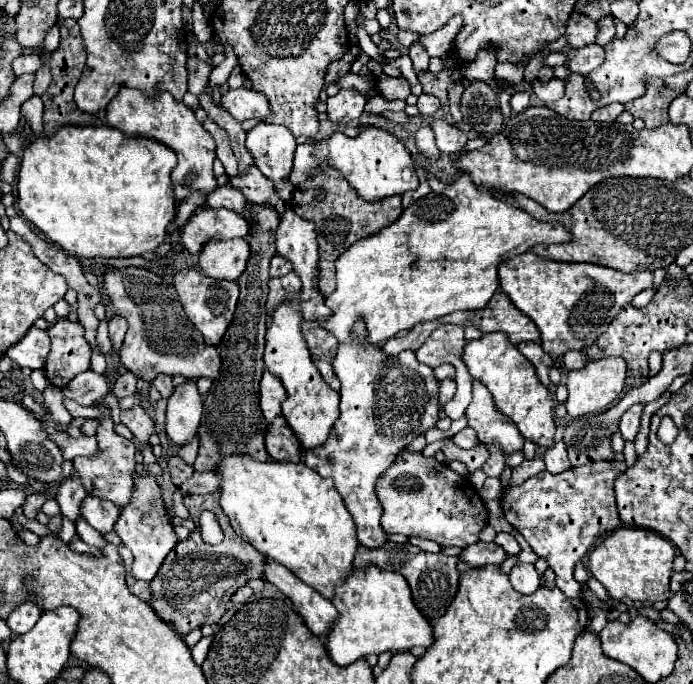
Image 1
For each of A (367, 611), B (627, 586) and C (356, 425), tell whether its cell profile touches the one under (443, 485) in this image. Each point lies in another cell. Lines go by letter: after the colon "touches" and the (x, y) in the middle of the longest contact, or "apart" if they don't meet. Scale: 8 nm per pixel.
A: apart
B: apart
C: touches (377, 493)

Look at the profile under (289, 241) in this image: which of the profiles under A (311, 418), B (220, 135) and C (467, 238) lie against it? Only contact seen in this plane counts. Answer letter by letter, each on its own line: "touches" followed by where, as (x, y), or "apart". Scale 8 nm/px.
A: touches (301, 307)
B: apart
C: touches (327, 306)

